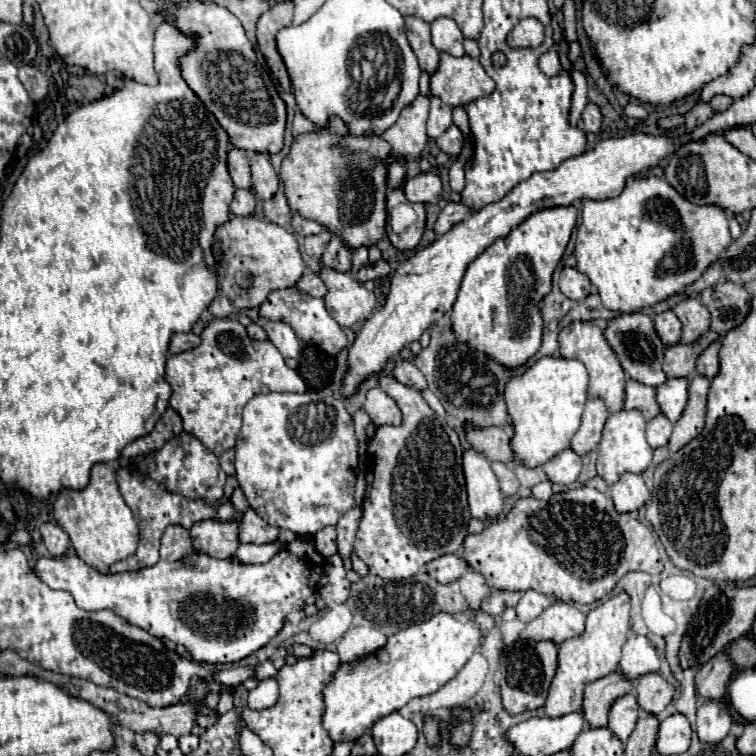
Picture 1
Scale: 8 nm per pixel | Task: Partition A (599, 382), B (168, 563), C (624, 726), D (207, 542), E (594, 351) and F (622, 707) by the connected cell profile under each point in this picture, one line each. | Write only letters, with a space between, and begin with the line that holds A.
A E
B
C F
D

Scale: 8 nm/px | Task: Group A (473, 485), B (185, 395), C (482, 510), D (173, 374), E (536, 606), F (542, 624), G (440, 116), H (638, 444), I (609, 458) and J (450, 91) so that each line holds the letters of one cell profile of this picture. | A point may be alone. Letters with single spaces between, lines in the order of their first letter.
A C
B D
E
F
G
H I
J

